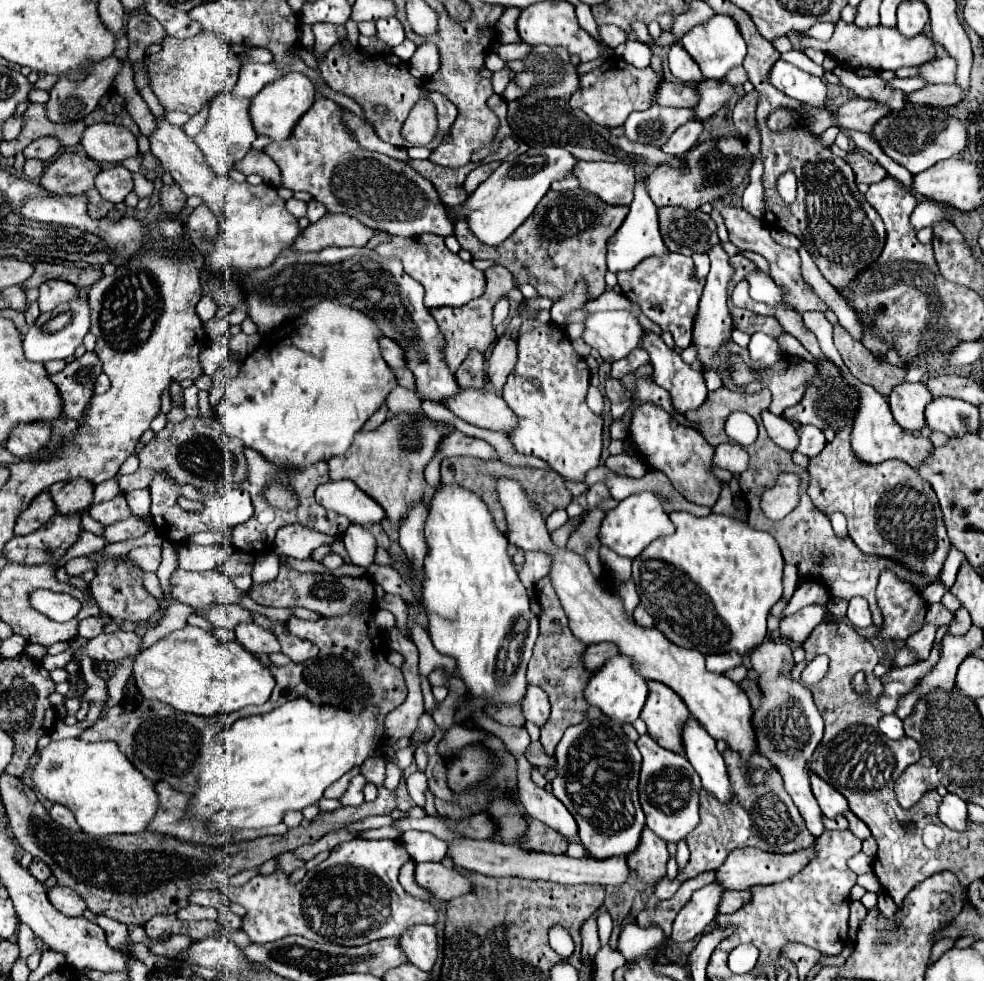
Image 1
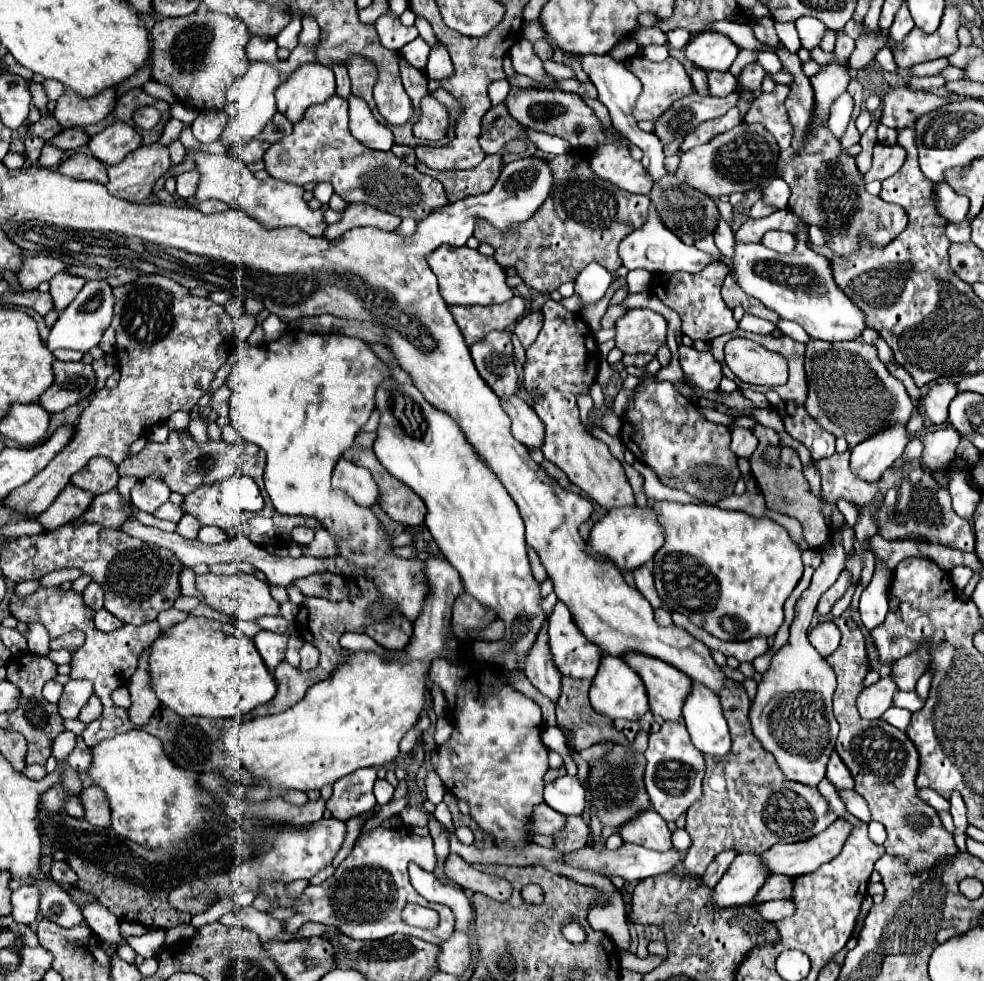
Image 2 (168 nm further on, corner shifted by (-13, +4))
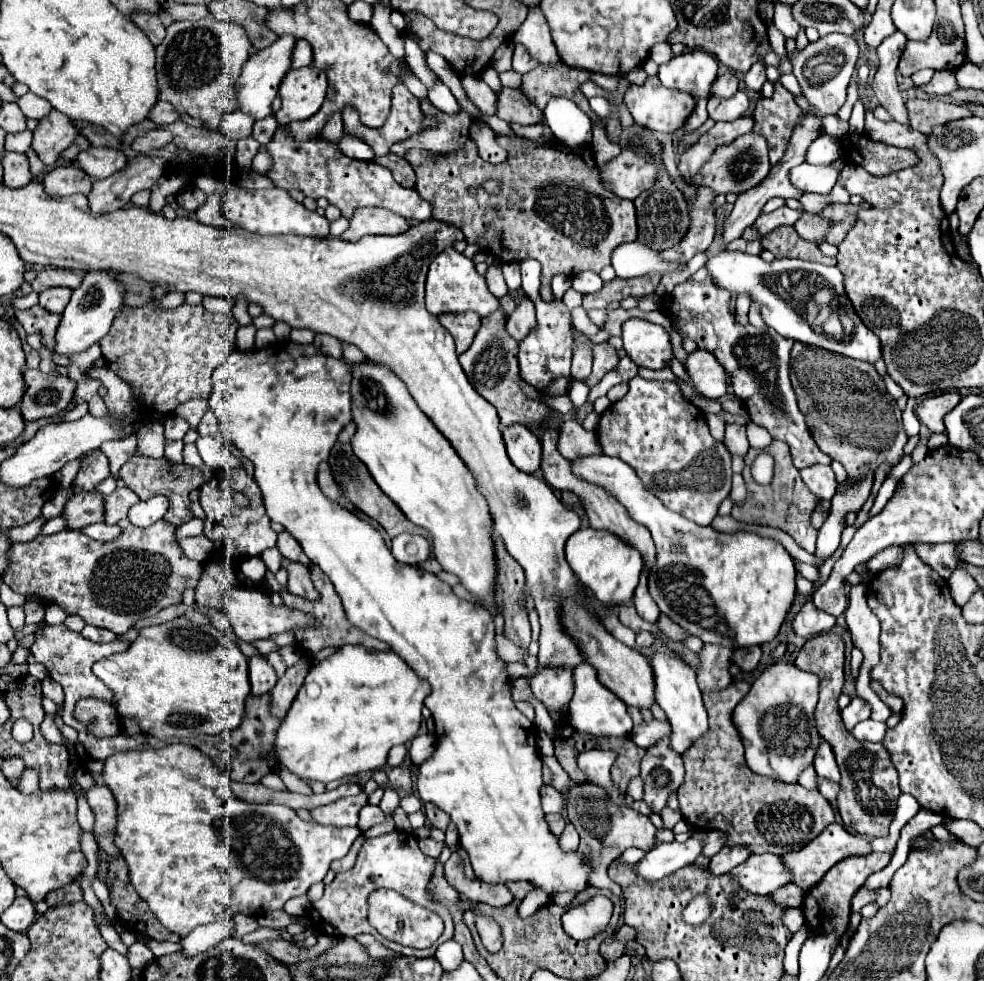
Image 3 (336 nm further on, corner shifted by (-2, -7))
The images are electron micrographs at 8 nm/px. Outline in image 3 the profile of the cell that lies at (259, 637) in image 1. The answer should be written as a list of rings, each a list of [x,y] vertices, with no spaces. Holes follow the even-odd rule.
[[[252,655],[248,659],[250,663],[250,685],[252,685],[252,695],[262,695],[270,693],[272,687],[276,685],[278,677],[274,667],[268,663],[266,657],[262,655]]]

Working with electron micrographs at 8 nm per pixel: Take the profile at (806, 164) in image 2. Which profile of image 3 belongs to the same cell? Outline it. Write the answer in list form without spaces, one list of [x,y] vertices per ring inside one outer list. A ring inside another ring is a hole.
[[[830,203],[826,205],[818,215],[824,215],[824,219],[832,219],[832,231],[828,231],[828,243],[840,245],[846,233],[854,227],[856,215],[860,207],[850,205],[850,203]]]

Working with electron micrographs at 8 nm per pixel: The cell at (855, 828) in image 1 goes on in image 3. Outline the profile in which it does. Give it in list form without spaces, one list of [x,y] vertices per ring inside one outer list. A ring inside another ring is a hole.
[[[818,777],[818,791],[820,791],[820,793],[822,793],[830,803],[834,803],[836,797],[838,797],[840,787],[838,787],[838,783],[832,783],[832,781],[828,781],[828,779]]]

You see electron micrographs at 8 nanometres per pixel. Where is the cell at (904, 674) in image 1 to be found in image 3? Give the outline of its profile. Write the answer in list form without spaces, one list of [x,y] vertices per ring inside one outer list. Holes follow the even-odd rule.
[[[856,697],[856,699],[852,699],[852,703],[846,709],[842,709],[842,721],[844,721],[846,729],[852,729],[856,723],[868,719],[870,713],[872,713],[870,703],[866,703],[864,699]]]

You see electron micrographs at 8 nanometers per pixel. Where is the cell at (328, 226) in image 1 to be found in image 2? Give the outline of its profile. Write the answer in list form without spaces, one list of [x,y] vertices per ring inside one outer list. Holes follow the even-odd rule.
[[[349,204],[343,212],[343,220],[337,224],[331,224],[323,236],[337,238],[357,226],[377,226],[383,230],[395,230],[399,224],[401,224],[401,218],[395,214],[383,212],[369,204]]]

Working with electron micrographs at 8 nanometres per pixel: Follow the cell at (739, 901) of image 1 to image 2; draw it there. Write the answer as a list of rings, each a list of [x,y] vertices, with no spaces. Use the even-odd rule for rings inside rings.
[[[773,874],[763,884],[763,888],[757,892],[757,896],[755,896],[753,902],[769,902],[769,900],[791,898],[791,888],[793,888],[793,876]]]

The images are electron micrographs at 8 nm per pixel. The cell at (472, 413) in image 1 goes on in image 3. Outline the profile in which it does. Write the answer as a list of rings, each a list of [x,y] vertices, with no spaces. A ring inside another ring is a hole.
[[[508,425],[502,429],[510,461],[524,473],[536,473],[542,461],[540,439],[524,425]]]

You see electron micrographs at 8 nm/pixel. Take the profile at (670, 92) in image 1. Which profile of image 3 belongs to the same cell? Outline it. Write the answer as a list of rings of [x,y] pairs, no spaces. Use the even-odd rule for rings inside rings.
[[[726,73],[726,77],[718,77],[716,83],[712,83],[712,91],[710,95],[716,95],[716,97],[722,97],[722,99],[728,99],[732,97],[736,91],[738,91],[738,77],[734,73]]]

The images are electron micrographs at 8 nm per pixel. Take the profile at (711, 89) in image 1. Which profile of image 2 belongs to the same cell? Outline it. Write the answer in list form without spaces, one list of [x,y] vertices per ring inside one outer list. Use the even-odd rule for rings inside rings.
[[[753,62],[753,64],[747,64],[745,68],[743,68],[743,72],[739,74],[739,92],[755,92],[755,90],[759,90],[761,88],[761,82],[763,82],[763,78],[765,78],[765,70],[757,64],[757,62]]]

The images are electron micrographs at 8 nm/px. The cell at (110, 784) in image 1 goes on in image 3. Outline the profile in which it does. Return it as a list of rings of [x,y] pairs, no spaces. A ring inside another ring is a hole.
[[[166,745],[162,749],[144,749],[144,751],[120,751],[116,755],[110,755],[104,761],[104,769],[102,769],[102,781],[106,787],[110,787],[116,805],[118,805],[118,823],[116,823],[116,833],[114,833],[114,845],[116,849],[124,855],[128,869],[130,869],[130,881],[134,885],[134,889],[138,891],[138,895],[148,903],[150,911],[160,919],[160,923],[180,935],[186,937],[194,927],[204,925],[204,923],[214,923],[214,921],[224,921],[224,919],[232,919],[236,913],[244,913],[250,917],[256,917],[264,911],[272,911],[272,909],[282,909],[284,903],[296,895],[304,895],[310,885],[322,881],[330,869],[330,863],[336,859],[342,859],[348,849],[352,847],[352,843],[356,841],[356,837],[360,835],[358,827],[324,827],[318,823],[306,823],[302,821],[292,809],[284,807],[284,805],[252,805],[252,803],[242,803],[240,799],[234,797],[234,793],[228,787],[228,773],[220,771],[214,767],[214,763],[200,753],[194,747],[186,747],[186,745]]]

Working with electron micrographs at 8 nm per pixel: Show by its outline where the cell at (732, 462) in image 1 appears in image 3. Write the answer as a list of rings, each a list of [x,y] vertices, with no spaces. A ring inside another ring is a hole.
[[[726,425],[724,445],[728,447],[730,455],[740,455],[740,457],[744,457],[746,451],[748,451],[746,427],[742,427],[742,425]]]

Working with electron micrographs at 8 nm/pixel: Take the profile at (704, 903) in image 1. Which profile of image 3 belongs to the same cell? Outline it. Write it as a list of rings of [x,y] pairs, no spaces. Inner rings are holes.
[[[750,855],[744,863],[730,871],[730,877],[750,895],[770,895],[778,887],[790,883],[790,873],[778,855]]]

